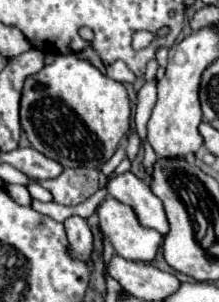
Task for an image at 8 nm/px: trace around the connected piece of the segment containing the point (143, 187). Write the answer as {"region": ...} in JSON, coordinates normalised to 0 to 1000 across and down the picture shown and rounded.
{"region":[[[598,566],[498,593],[479,626],[507,652],[607,685],[626,705],[626,725],[653,752],[689,752],[689,758],[726,765],[735,778],[753,778],[772,765],[744,672],[689,639],[689,619],[662,599],[644,599],[635,586],[616,586]]]}

